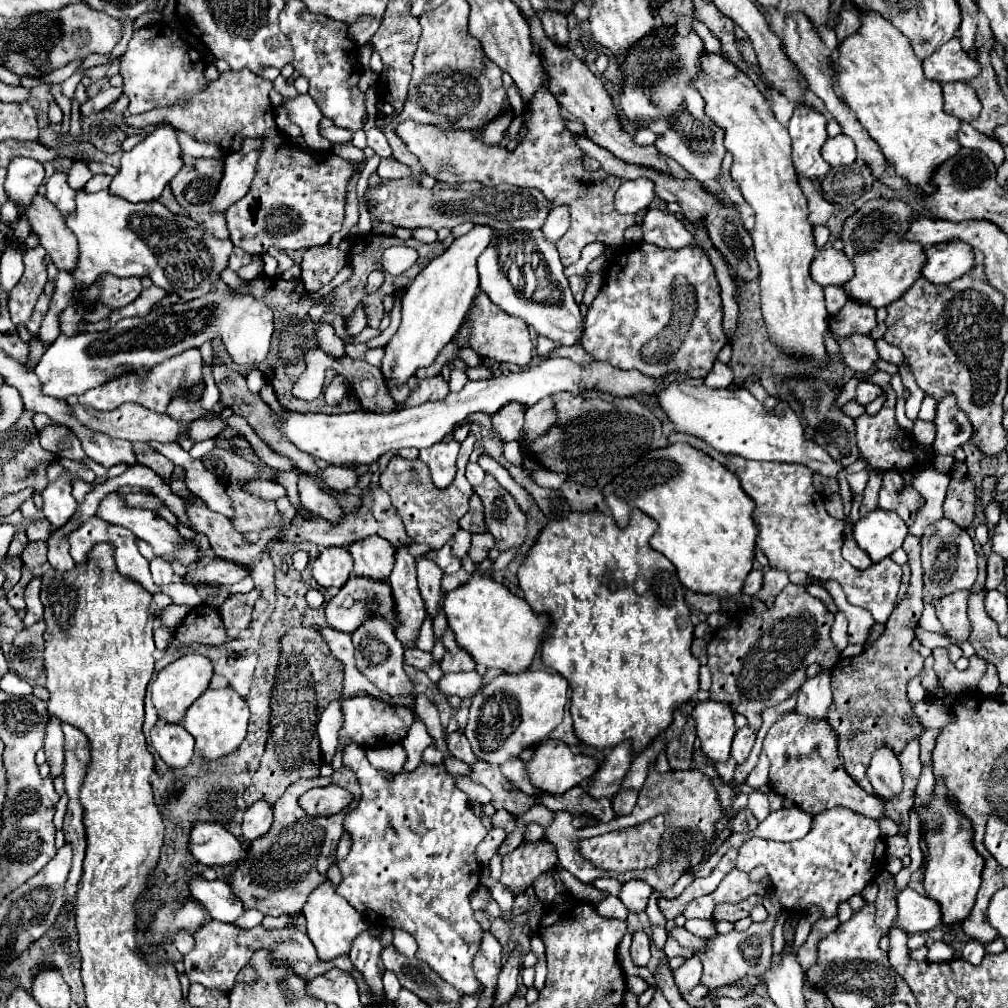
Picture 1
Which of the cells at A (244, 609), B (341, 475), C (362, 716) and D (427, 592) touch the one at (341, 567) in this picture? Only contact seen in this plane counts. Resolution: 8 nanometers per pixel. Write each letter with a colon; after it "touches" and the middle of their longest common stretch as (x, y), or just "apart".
A: apart
B: apart
C: apart
D: apart

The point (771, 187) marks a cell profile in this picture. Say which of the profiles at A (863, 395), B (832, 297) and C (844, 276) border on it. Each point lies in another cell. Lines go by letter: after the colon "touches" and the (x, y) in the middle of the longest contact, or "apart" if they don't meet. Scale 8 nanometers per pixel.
A: apart
B: touches (825, 302)
C: touches (809, 271)

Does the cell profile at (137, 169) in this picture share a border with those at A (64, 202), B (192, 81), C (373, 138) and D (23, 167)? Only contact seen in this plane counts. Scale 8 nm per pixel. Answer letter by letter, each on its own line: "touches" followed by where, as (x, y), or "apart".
A: apart
B: apart
C: apart
D: apart

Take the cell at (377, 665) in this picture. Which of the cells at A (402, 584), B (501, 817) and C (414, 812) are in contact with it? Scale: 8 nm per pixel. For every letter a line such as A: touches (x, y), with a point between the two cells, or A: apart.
A: touches (397, 637)
B: apart
C: apart

